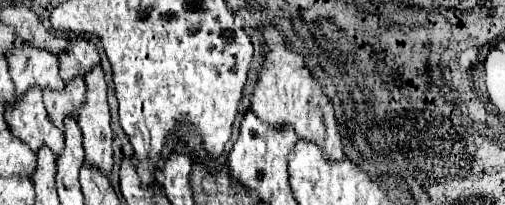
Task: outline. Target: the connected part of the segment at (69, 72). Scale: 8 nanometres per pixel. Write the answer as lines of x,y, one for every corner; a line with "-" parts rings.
71,40
69,50
59,56
59,64
61,64
63,82
71,82
77,76
85,78
93,68
101,66
101,60
93,42

